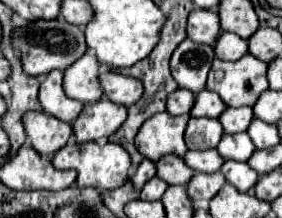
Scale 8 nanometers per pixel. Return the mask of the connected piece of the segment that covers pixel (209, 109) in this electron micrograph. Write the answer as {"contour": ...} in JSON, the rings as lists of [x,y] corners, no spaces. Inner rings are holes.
{"contour":[[[201,90],[195,98],[195,106],[191,108],[191,116],[207,116],[207,118],[219,118],[219,114],[225,110],[223,100],[219,94]]]}

